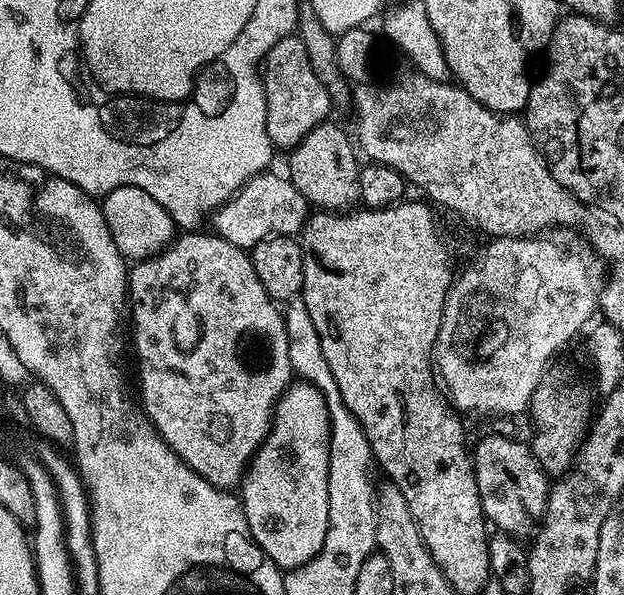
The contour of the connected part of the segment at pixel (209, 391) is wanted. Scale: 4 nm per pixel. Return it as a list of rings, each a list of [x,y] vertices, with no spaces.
[[[186,230],[181,233],[174,241],[169,244],[166,249],[159,252],[157,256],[150,256],[147,260],[137,261],[129,269],[128,272],[128,320],[134,323],[134,356],[138,359],[138,392],[142,395],[140,399],[140,407],[145,412],[146,417],[154,423],[154,429],[162,435],[165,444],[178,444],[178,432],[182,432],[182,428],[186,428],[186,432],[194,432],[194,436],[202,436],[202,440],[214,440],[214,436],[261,436],[265,439],[267,432],[270,430],[270,421],[274,419],[274,408],[278,405],[278,400],[286,393],[286,389],[292,383],[292,377],[295,375],[294,367],[290,361],[288,354],[288,330],[286,329],[286,318],[283,309],[279,307],[275,301],[271,300],[269,294],[264,290],[264,286],[260,282],[260,278],[256,278],[256,270],[250,261],[249,251],[245,248],[237,248],[232,246],[232,242],[228,242],[224,237],[211,234],[206,230]]]

